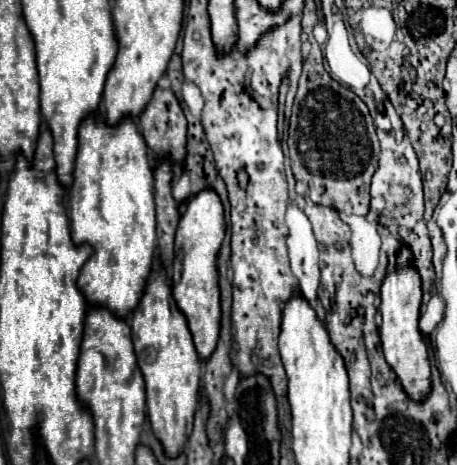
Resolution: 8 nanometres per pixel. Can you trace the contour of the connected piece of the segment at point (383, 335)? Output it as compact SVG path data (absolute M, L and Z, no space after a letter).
M404 246L396 258L396 272L388 272L386 280L382 284L382 326L380 326L380 340L384 358L390 364L390 368L396 372L402 390L410 400L424 400L430 392L430 362L428 362L428 350L424 344L424 338L418 328L418 310L422 300L420 290L420 276L418 272L408 264L412 258L410 250Z

